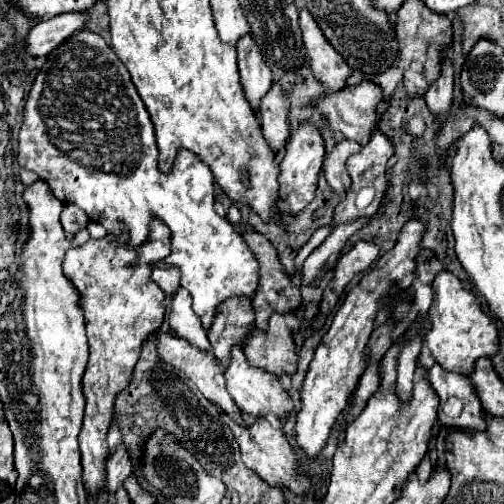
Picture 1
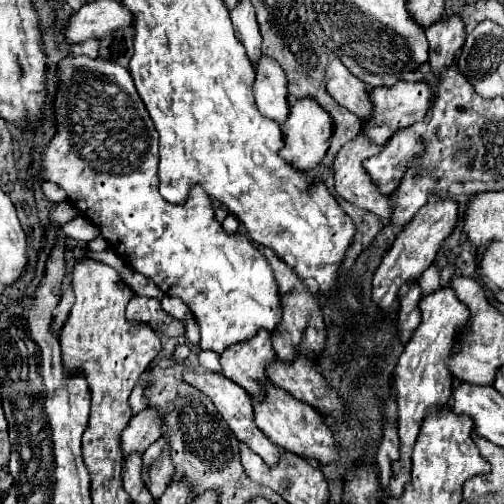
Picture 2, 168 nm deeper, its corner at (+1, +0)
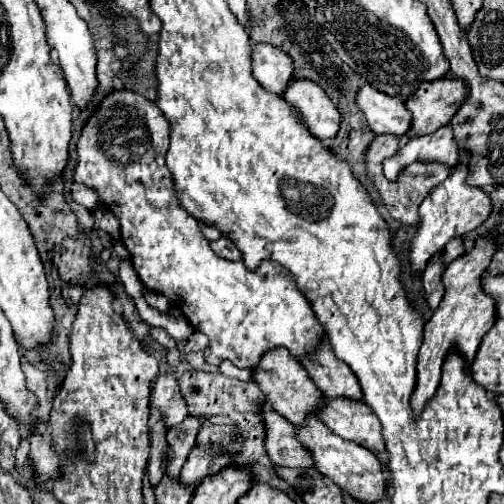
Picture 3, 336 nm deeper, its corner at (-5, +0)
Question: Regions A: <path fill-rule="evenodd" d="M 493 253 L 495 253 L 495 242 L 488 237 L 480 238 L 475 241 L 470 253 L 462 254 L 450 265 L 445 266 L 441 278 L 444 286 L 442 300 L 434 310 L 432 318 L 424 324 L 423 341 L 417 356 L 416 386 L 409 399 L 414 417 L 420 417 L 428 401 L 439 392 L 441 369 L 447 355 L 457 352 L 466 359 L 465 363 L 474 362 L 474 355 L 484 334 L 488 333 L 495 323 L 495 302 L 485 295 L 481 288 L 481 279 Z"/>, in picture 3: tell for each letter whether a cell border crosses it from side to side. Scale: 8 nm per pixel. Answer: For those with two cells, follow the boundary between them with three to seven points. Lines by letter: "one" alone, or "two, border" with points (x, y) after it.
A: one

